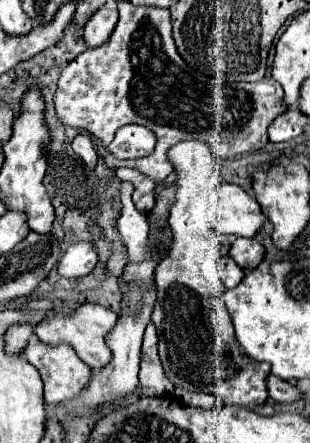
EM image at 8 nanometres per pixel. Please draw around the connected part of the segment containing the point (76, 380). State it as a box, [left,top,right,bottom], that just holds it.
[23,335,91,403]

